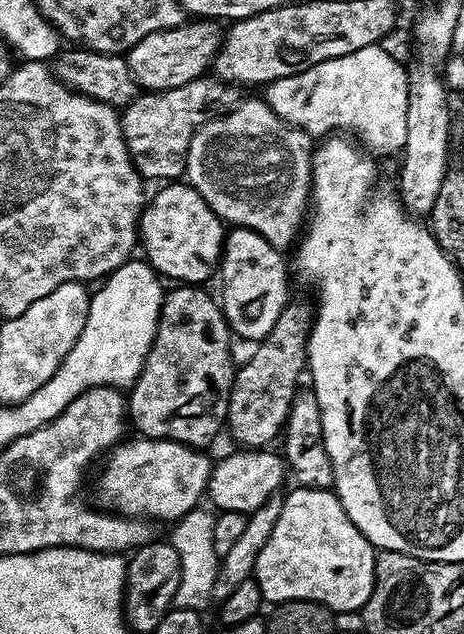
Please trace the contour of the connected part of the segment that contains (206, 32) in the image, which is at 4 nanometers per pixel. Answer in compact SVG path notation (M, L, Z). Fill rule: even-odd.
M185 21L179 27L149 33L149 37L141 37L141 41L137 41L137 45L133 45L125 55L135 82L144 92L150 93L177 89L177 85L185 85L194 79L204 78L212 70L215 55L223 44L224 32L221 27L219 31L219 27L220 24L215 21Z

